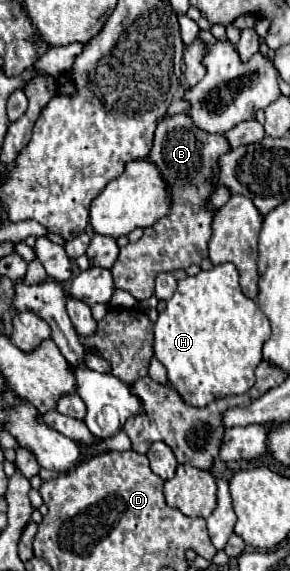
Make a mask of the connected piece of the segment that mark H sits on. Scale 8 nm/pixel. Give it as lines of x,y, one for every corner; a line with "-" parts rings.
227,262
179,280
153,332
155,358
167,368
171,386
187,404
201,408
223,396
245,394
255,384
255,368
263,360
261,348
271,326
259,304
241,292
239,272

